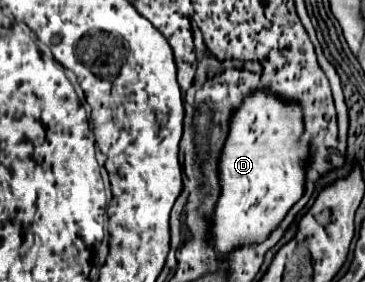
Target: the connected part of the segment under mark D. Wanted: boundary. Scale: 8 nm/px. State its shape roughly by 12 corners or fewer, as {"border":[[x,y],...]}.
{"border":[[265,90],[231,118],[211,224],[263,240],[303,196],[297,104]]}

